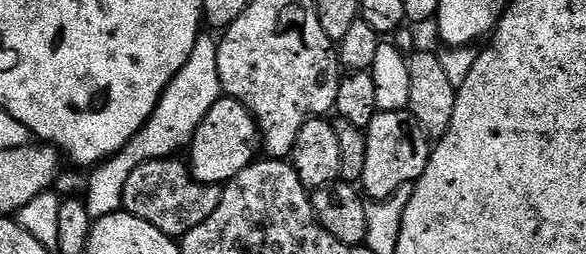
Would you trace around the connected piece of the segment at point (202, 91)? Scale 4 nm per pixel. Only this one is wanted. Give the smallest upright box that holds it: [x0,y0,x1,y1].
[84,31,223,220]

